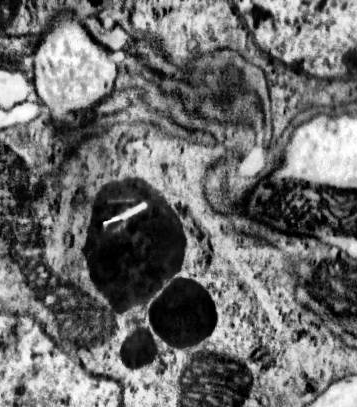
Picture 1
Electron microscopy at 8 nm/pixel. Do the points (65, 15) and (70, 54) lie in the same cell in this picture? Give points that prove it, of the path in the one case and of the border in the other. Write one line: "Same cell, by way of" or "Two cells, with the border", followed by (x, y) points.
Same cell, by way of (71, 53)

